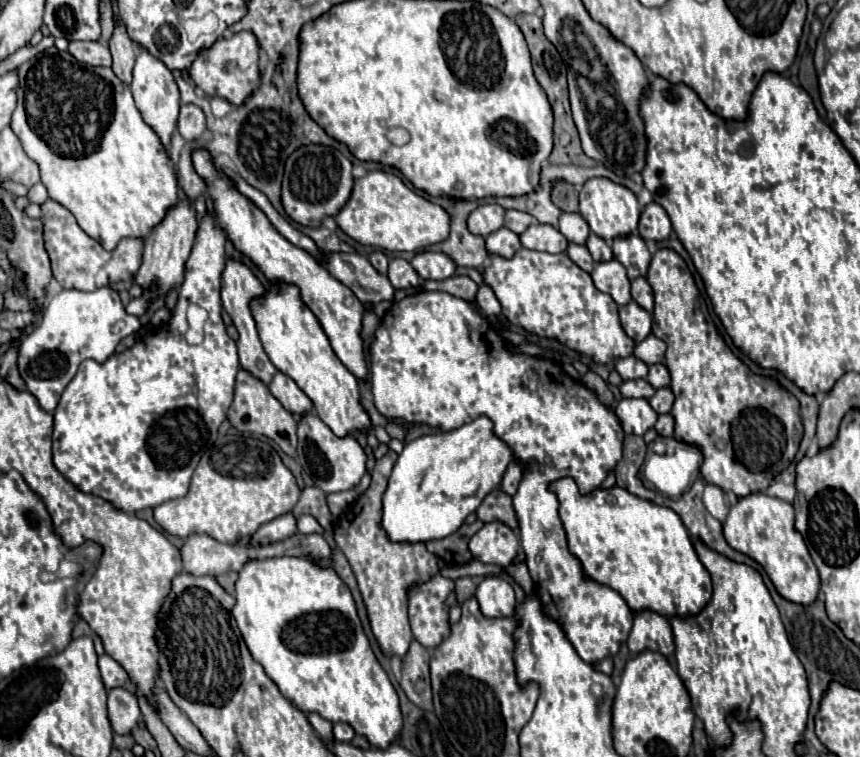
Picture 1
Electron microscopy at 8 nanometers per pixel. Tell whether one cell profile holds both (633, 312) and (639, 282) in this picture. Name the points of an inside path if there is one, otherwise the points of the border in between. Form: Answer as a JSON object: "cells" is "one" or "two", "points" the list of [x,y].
{"cells":"two","points":[[632,300],[636,301],[636,303],[639,303],[640,307],[643,307],[644,309],[646,309],[646,311],[649,311],[652,314]]}

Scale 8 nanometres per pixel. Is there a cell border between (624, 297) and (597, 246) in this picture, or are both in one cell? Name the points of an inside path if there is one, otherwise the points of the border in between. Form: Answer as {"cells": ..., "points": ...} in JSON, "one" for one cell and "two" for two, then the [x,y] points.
{"cells":"two","points":[[595,263],[600,263],[600,261],[609,261],[613,258]]}

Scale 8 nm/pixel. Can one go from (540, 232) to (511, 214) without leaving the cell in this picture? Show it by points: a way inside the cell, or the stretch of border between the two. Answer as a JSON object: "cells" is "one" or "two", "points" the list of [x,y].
{"cells":"two","points":[[520,236],[522,233],[524,233],[524,231],[526,231],[526,229],[530,225],[533,225],[536,221]]}

